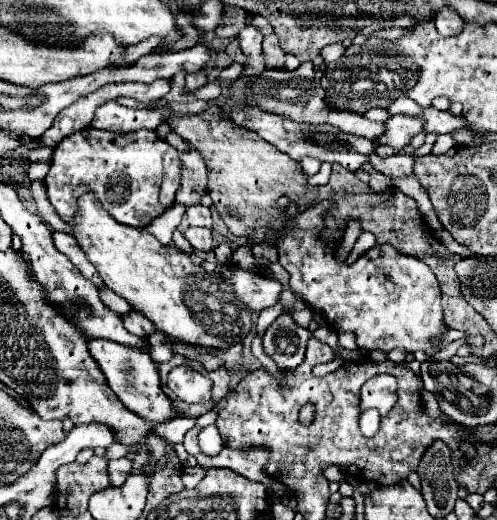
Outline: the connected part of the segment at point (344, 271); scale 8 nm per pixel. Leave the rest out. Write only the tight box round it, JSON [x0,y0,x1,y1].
[277,200,447,354]

